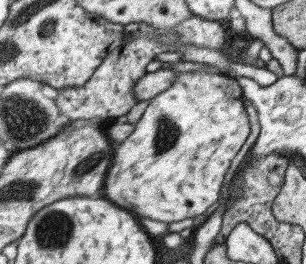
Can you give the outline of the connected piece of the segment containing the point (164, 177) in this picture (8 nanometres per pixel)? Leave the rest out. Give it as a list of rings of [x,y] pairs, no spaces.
[[[202,70],[178,73],[173,85],[149,100],[132,134],[122,143],[112,144],[114,158],[105,175],[105,198],[144,218],[168,224],[206,212],[220,198],[230,163],[250,136],[251,124],[244,105],[241,86],[232,76]]]

